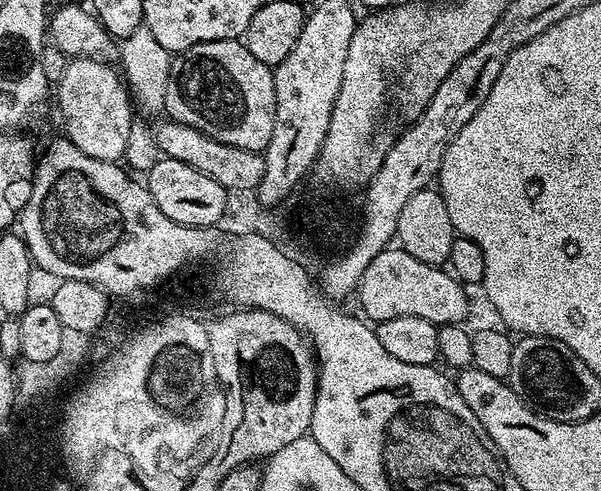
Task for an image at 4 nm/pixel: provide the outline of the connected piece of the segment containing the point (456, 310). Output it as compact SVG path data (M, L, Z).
M389 246L374 257L362 274L358 285L359 311L372 322L413 316L426 318L426 322L437 326L460 324L468 316L468 296L464 292L467 292L465 285L451 271L418 262L414 254L399 246Z

